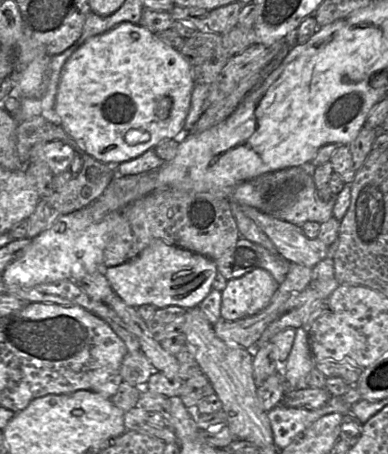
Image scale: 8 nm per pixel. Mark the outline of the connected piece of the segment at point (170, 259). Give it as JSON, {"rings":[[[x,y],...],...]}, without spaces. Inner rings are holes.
{"rings":[[[153,239],[138,256],[120,265],[107,267],[104,274],[112,290],[129,306],[138,308],[150,304],[157,309],[179,306],[192,309],[208,296],[218,271],[214,260],[192,251],[166,244],[161,239]]]}

